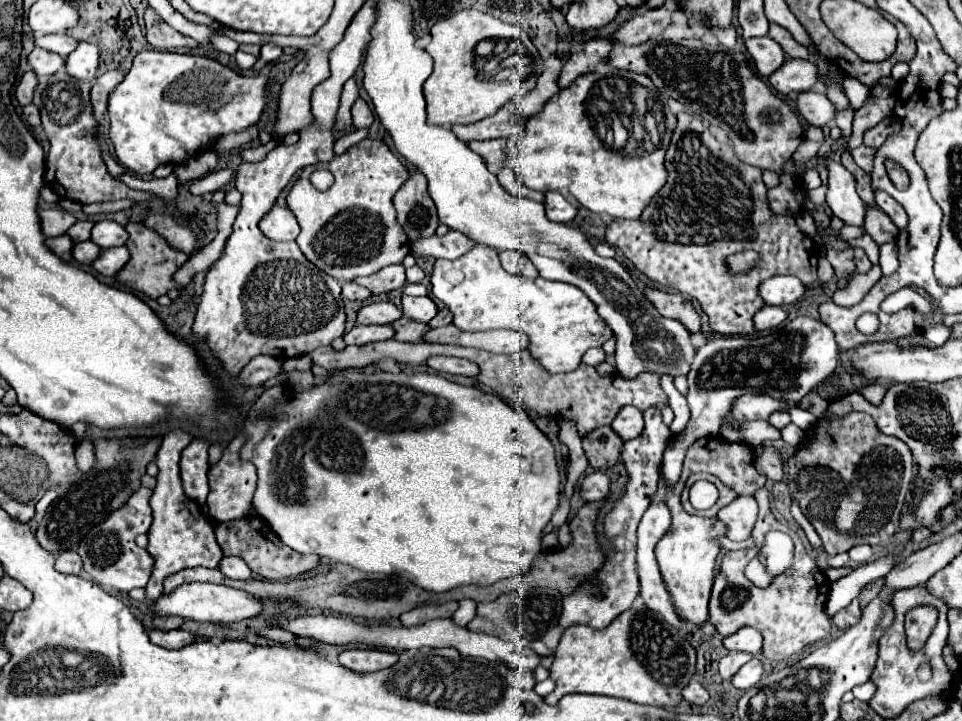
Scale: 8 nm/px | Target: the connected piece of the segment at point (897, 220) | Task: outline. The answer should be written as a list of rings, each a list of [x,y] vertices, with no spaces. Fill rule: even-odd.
[[[876,191],[874,195],[876,195],[876,205],[894,221],[894,225],[898,229],[904,229],[908,225],[908,215],[906,215],[904,207],[884,191]]]

